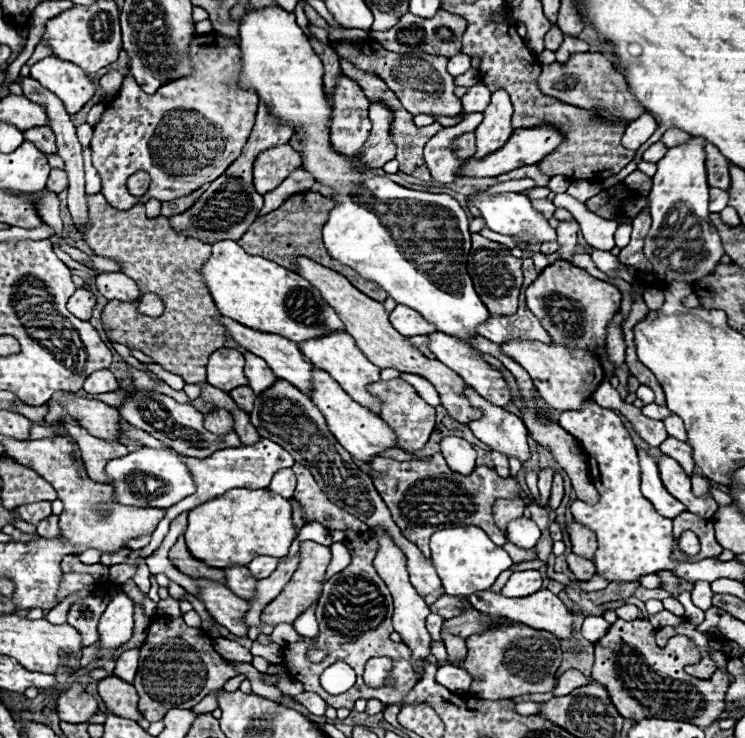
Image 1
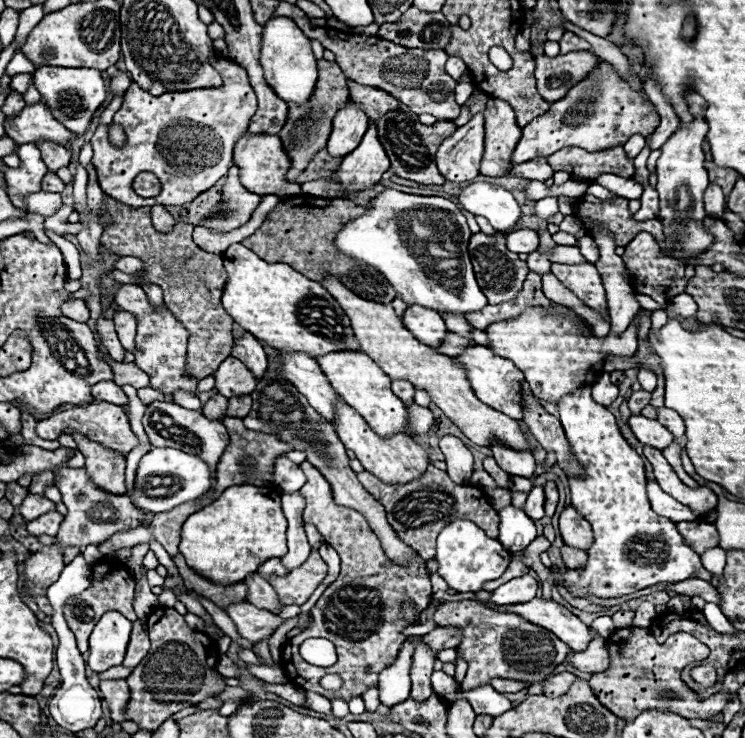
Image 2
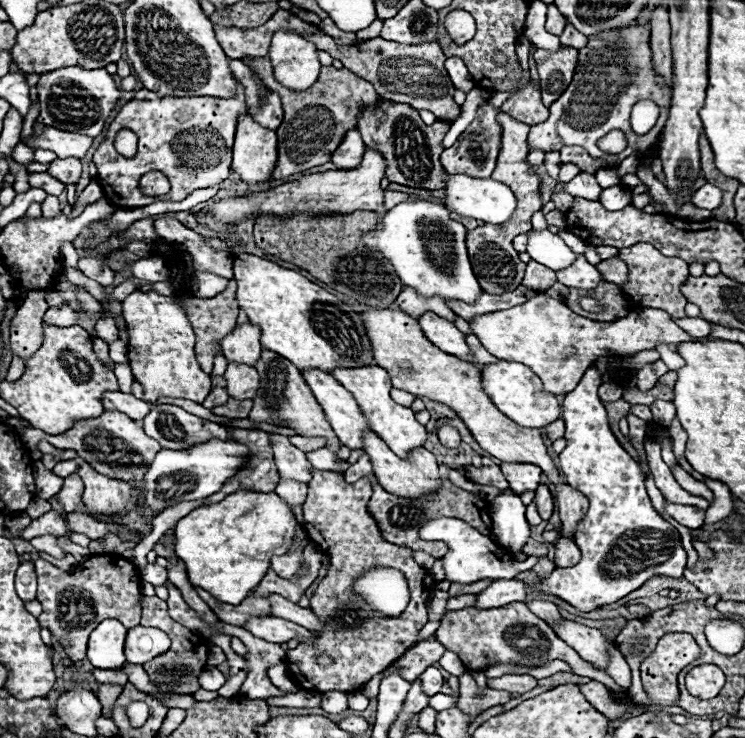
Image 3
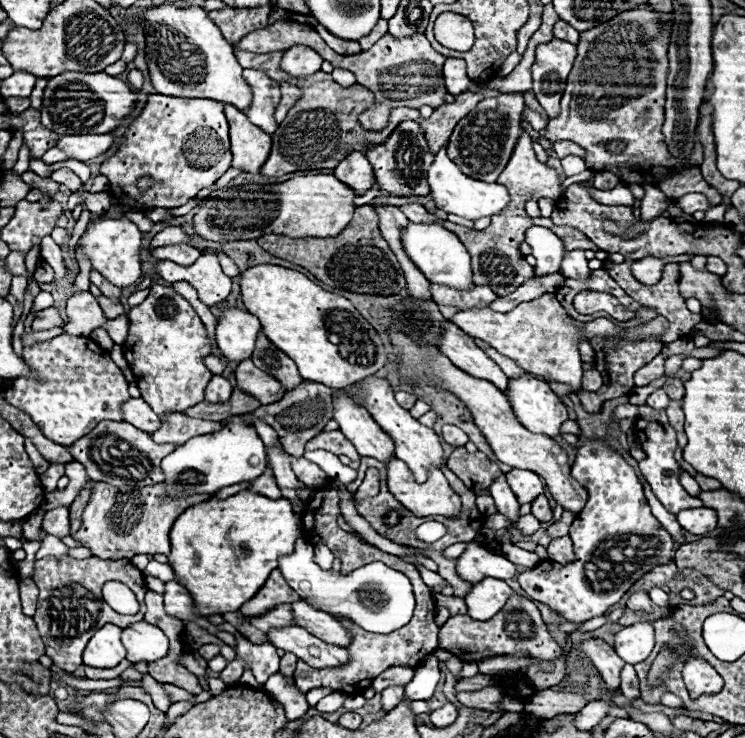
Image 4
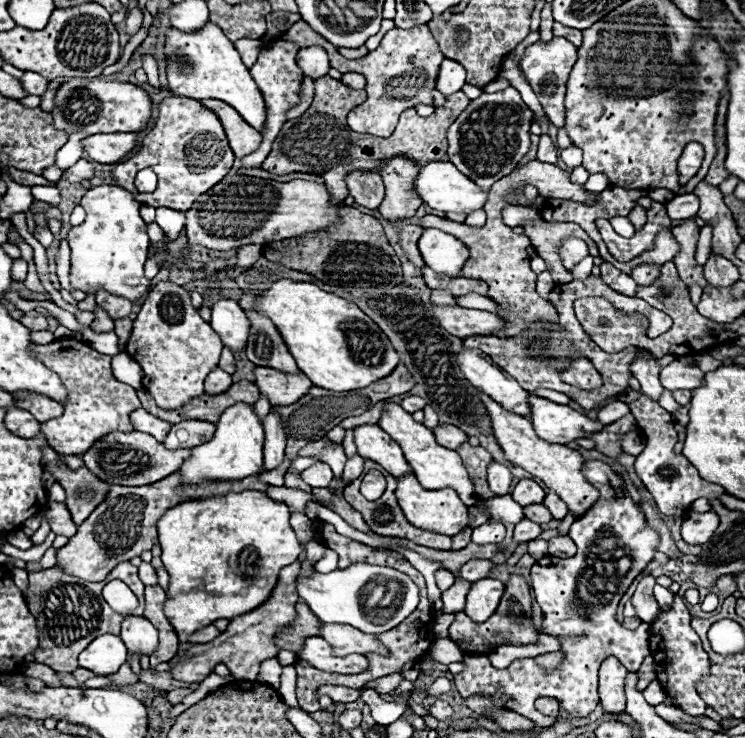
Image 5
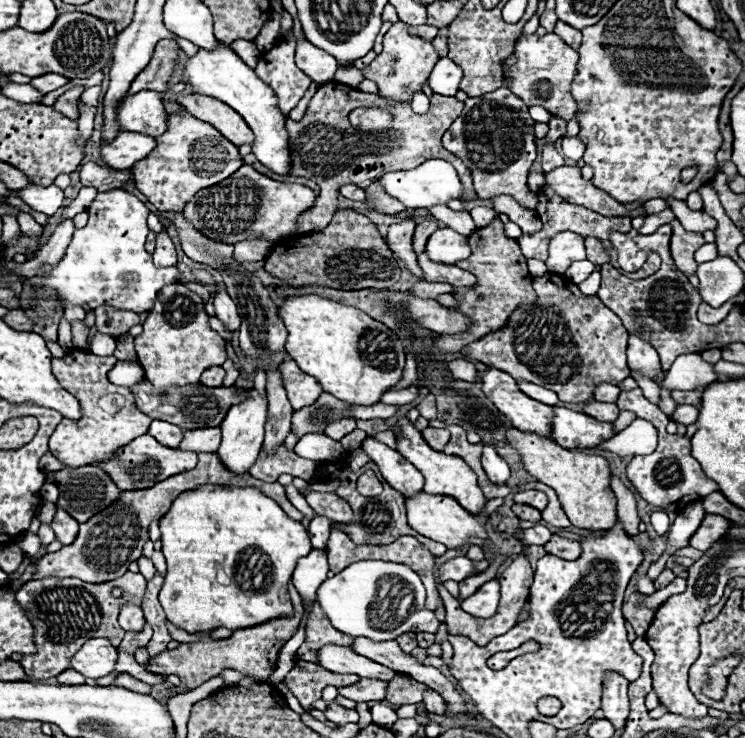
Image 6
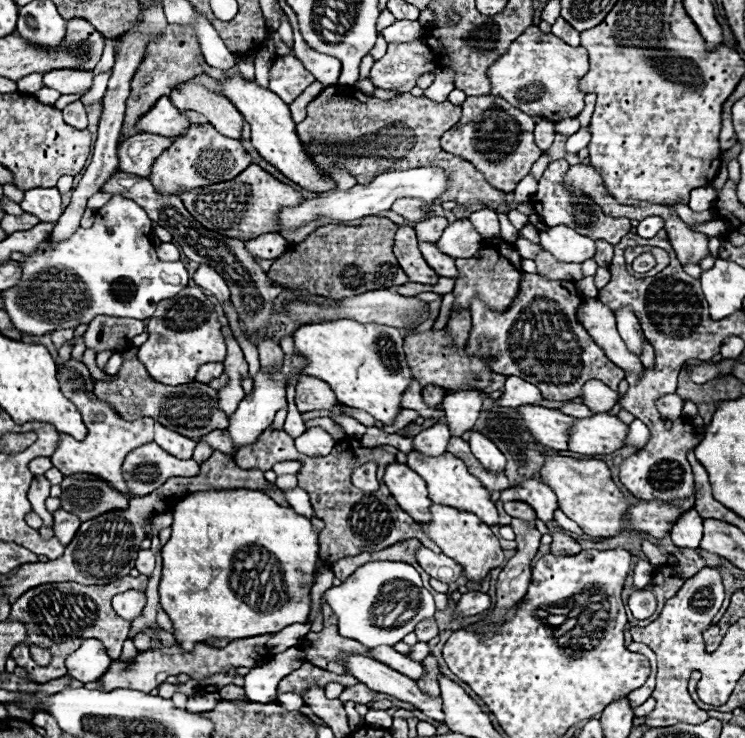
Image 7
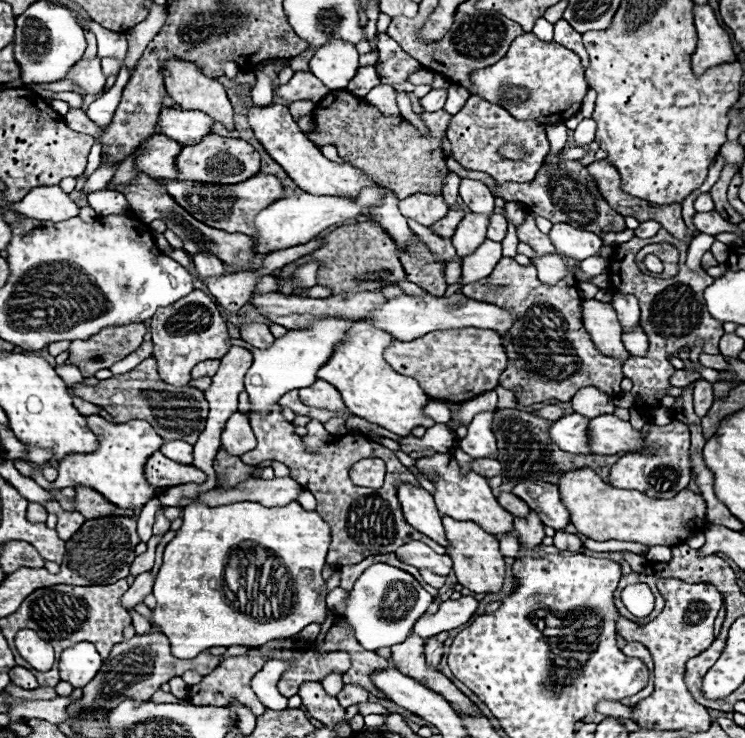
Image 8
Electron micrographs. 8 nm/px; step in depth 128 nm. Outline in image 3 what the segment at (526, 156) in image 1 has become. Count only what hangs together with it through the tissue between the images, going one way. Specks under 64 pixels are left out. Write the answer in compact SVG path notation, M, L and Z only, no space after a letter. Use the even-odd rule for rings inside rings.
M624 26L624 28L616 28L616 30L608 30L608 32L600 32L600 34L594 34L594 36L588 36L588 46L580 50L580 56L578 56L578 66L576 66L576 74L570 82L570 86L566 88L566 92L550 106L550 116L548 120L540 122L540 124L534 124L530 126L530 132L528 132L528 150L544 150L544 152L552 152L552 150L560 150L562 146L582 146L588 150L588 154L592 158L602 158L606 162L622 162L626 156L632 154L634 148L640 148L640 152L646 156L650 154L660 130L664 128L666 124L666 114L668 114L668 106L670 106L670 94L668 94L668 88L664 86L664 80L656 78L654 70L652 70L652 52L650 52L650 30L646 26ZM638 100L652 100L660 106L660 118L656 122L656 126L644 134L644 136L638 136L632 128L630 128L630 110L632 106L638 102ZM610 130L622 130L624 136L626 136L626 142L628 146L624 148L624 152L620 154L608 154L608 152L602 152L598 148L598 140L602 136L606 136Z

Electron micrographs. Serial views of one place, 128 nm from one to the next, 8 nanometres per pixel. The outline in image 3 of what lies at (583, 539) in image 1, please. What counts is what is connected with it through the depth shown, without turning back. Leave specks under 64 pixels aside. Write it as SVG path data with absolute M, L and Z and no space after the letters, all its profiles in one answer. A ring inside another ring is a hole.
M370 308L360 312L360 318L364 322L364 328L368 332L368 338L372 342L372 354L374 362L382 368L388 370L392 384L400 390L406 390L414 396L426 396L434 402L442 402L450 406L462 422L468 426L472 432L474 440L492 456L496 456L502 462L526 462L526 464L536 464L542 468L542 472L548 474L550 482L556 484L556 502L558 502L558 512L560 512L560 522L562 522L562 536L574 538L576 526L588 510L588 500L572 490L566 482L558 478L558 470L552 462L552 458L546 452L546 446L542 442L542 434L538 428L522 428L510 418L506 418L494 404L492 400L482 394L480 386L480 370L474 364L462 362L460 358L454 358L442 350L438 350L428 338L422 334L416 318L410 318L408 314L400 310L390 310L390 308Z

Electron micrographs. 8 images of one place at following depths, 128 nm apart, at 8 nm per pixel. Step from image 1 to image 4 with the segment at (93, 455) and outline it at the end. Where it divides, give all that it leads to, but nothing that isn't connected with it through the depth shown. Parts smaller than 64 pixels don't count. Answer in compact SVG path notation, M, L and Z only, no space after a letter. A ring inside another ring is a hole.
M52 464L44 474L40 474L42 484L54 484L56 480L65 475L65 468L66 464ZM94 482L88 504L84 508L84 522L82 528L72 534L76 540L82 542L82 546L90 548L92 556L98 556L102 560L120 560L120 558L132 558L136 554L170 554L170 530L174 520L188 508L200 502L206 502L212 494L196 494L190 498L180 498L180 500L168 500L164 494L164 486L122 486L114 488L106 482Z

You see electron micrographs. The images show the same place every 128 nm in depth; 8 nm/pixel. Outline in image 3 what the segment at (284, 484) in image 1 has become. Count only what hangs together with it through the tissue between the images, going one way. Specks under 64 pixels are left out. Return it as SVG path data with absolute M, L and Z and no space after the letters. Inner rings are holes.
M274 434L272 438L274 444L274 462L278 466L280 478L294 478L296 482L310 482L310 462L306 460L304 452L294 448L286 436Z

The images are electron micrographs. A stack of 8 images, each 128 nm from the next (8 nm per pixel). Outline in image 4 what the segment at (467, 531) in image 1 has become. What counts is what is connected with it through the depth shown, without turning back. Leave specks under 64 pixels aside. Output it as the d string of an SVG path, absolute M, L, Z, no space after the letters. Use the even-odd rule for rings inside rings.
M436 520L424 522L416 528L416 536L422 538L424 542L436 542L440 538L440 534L446 534L446 532L448 532L448 528L442 522L436 522ZM470 542L457 559L456 572L462 580L478 584L484 578L508 580L516 576L516 566L502 554L488 550L480 542Z

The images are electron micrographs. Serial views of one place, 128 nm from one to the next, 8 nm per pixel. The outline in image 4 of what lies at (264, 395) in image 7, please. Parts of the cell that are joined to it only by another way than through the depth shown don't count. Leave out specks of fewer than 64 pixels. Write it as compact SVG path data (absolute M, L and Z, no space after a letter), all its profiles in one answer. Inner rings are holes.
M232 416L220 432L196 436L196 438L190 438L190 442L178 446L174 452L170 452L166 458L162 458L160 470L164 474L164 488L166 488L168 498L188 498L194 494L214 494L226 486L258 478L258 474L262 474L266 470L266 446L262 444L262 440L258 438L258 434L252 426L246 426L240 420L240 416Z

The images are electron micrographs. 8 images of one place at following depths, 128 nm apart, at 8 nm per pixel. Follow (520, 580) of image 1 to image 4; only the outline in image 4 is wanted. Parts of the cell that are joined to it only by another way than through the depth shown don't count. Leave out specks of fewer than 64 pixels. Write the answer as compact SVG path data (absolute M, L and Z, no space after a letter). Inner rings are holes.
M486 578L478 582L478 586L474 586L464 600L468 606L468 614L474 620L484 622L492 618L498 610L502 610L502 606L508 602L512 594L514 590L506 582L496 580L496 578Z

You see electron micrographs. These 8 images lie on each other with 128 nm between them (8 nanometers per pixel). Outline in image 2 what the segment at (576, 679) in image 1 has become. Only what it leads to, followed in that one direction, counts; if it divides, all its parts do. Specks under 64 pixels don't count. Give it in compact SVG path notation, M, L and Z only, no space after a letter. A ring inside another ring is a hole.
M560 672L556 676L550 676L544 682L544 694L550 698L556 698L558 694L566 694L566 690L574 684L576 676L572 672Z

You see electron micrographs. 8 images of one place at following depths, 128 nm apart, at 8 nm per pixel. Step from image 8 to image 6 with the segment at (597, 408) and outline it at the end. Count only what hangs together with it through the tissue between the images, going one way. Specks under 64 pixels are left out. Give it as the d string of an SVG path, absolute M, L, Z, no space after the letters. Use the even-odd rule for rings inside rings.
M598 384L594 390L594 400L598 402L616 402L620 396L620 388L612 384Z

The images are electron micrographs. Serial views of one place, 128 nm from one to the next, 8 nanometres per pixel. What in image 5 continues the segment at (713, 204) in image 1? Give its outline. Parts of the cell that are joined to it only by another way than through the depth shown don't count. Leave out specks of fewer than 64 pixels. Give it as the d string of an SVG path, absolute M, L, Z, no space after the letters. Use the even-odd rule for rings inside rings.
M682 194L674 196L670 202L666 202L666 212L672 220L686 220L694 218L698 212L698 196L694 194Z

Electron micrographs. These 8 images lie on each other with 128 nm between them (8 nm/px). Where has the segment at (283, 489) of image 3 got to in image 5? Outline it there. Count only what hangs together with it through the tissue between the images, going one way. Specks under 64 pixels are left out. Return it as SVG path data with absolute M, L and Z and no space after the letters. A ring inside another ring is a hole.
M270 412L264 420L264 468L274 470L284 460L284 448L286 448L286 434L280 422L280 416L276 412Z

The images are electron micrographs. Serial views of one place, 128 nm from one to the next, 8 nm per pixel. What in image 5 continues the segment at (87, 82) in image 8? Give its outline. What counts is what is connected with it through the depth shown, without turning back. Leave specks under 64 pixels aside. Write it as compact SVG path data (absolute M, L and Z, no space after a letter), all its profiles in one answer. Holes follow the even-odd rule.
M24 72L22 78L20 78L20 84L22 88L28 92L28 94L34 94L34 96L42 96L46 92L46 86L48 86L48 80L42 78L40 74L34 74L34 72Z

